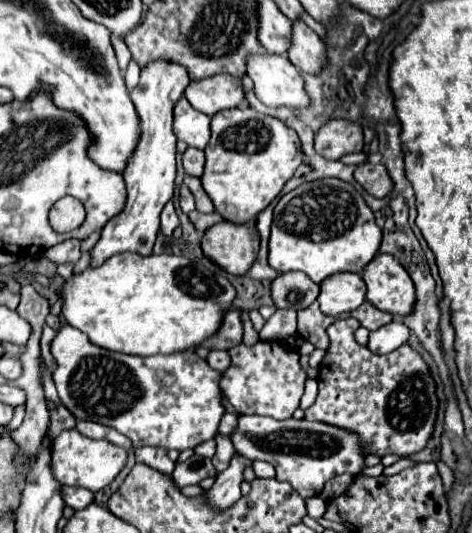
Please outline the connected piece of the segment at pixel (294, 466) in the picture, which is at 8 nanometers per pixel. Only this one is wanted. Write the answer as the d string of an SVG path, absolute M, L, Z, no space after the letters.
M239 416L239 428L231 436L235 450L249 458L249 460L265 460L275 466L277 478L289 482L303 498L309 496L319 496L323 490L323 484L343 472L349 474L359 474L363 468L363 454L359 454L359 442L355 442L355 434L347 434L347 430L339 430L321 422L307 422L307 420L275 420L275 418L265 418L265 416Z

